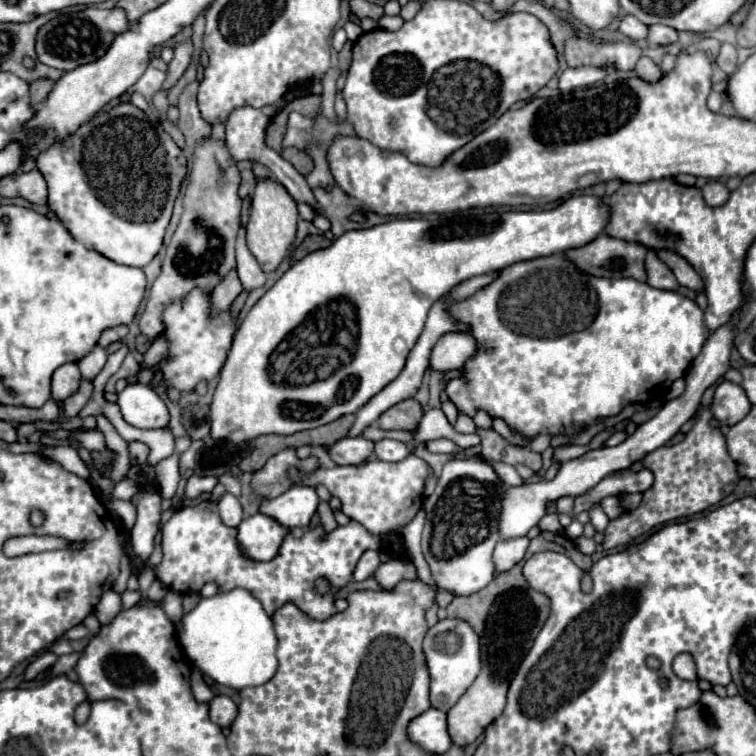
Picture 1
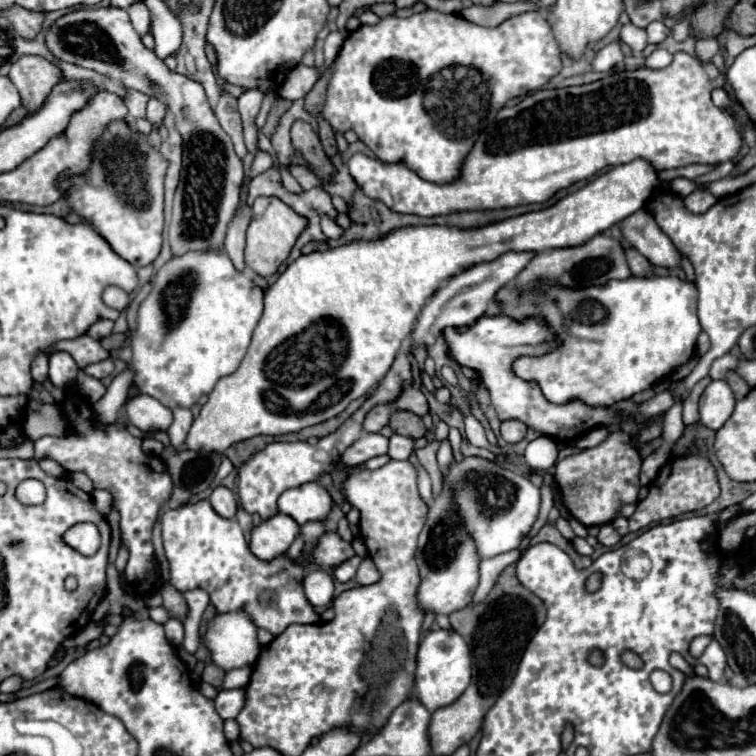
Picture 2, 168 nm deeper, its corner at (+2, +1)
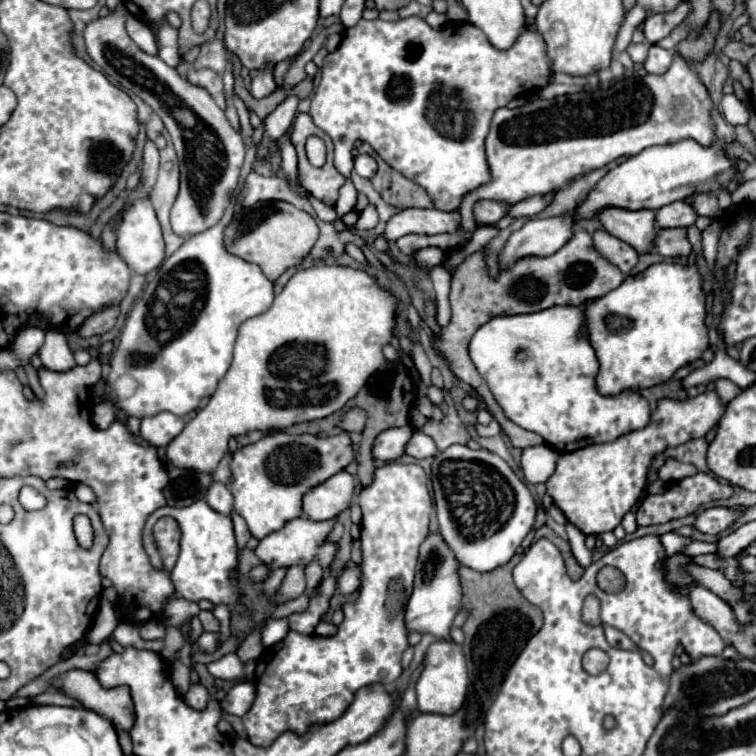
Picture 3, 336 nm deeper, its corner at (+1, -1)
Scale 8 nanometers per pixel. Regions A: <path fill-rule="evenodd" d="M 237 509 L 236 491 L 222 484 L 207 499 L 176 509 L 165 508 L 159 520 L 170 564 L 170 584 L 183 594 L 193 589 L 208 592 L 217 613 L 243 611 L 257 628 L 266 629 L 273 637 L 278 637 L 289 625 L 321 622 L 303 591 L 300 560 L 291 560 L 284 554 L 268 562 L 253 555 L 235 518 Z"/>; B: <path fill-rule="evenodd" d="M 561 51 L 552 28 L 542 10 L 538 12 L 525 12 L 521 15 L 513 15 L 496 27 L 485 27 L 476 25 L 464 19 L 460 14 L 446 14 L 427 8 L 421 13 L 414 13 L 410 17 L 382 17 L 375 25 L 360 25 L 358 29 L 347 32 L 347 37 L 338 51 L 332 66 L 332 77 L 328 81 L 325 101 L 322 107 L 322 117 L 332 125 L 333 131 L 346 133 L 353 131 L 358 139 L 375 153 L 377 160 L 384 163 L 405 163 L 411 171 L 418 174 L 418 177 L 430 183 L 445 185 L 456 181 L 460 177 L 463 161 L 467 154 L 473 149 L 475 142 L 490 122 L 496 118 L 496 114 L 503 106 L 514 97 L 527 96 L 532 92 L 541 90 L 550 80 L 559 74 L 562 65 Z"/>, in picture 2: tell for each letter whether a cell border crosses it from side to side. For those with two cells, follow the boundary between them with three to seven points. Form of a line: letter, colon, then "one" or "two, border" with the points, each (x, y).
A: two, border (208, 498), (207, 501), (221, 516), (234, 518)
B: one

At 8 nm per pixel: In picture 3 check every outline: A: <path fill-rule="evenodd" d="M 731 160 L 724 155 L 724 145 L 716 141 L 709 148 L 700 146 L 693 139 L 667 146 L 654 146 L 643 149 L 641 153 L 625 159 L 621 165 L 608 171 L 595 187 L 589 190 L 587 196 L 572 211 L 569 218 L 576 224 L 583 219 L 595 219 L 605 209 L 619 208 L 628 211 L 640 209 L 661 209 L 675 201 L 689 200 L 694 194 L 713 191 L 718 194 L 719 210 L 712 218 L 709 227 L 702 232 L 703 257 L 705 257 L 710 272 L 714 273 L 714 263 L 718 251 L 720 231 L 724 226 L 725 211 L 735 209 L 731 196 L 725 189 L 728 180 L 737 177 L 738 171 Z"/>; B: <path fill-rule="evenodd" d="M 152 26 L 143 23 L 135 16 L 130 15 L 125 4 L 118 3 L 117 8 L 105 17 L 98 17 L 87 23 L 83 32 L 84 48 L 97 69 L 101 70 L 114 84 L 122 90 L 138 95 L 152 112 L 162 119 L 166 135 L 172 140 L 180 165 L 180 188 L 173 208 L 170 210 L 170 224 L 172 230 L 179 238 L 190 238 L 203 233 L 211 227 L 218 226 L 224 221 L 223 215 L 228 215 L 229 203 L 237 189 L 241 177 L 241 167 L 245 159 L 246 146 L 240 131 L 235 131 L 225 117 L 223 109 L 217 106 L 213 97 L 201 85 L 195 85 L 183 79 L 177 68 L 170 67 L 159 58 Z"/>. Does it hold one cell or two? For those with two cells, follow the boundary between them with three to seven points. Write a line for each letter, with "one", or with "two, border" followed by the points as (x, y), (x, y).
A: one
B: two, border (129, 13), (125, 22), (128, 36), (143, 50), (150, 54), (155, 54)

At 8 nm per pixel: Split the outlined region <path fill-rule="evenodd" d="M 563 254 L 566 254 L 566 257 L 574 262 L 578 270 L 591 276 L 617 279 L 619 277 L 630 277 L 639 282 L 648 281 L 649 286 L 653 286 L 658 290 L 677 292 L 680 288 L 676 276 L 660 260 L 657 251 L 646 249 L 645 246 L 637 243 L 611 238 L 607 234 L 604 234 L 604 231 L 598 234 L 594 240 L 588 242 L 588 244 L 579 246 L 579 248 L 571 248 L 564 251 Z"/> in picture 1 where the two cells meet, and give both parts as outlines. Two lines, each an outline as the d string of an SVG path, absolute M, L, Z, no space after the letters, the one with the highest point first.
M604 231L598 234L594 240L579 246L579 248L571 248L563 252L569 260L574 262L578 270L591 276L601 278L619 278L630 277L638 280L639 282L647 281L647 273L645 270L645 258L647 249L645 246L617 240L604 234Z
M647 249L645 270L649 286L653 286L658 290L671 290L673 292L677 292L680 288L676 276L660 260L657 251Z

